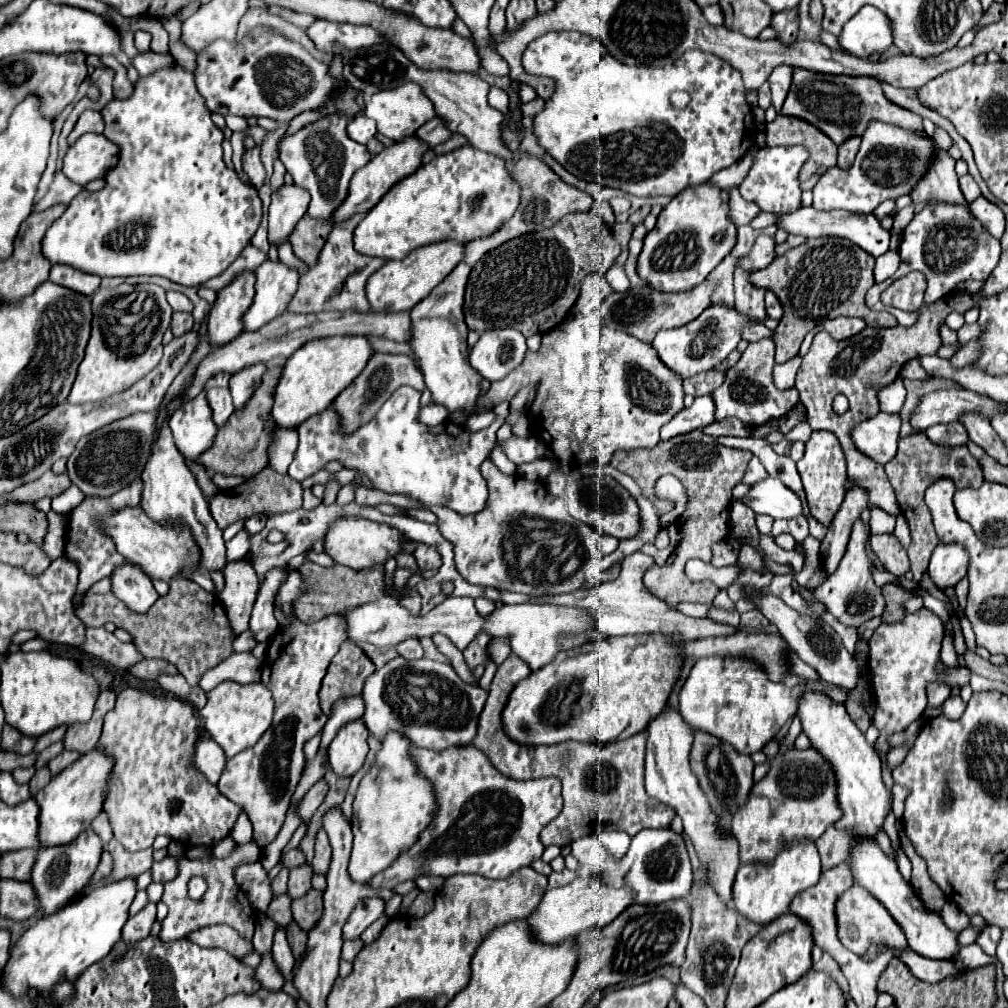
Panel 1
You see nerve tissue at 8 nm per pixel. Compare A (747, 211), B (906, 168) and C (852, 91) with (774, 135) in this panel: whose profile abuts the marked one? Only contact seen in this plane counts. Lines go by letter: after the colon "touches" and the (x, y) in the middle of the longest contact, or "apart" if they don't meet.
A: apart
B: touches (822, 174)
C: touches (812, 125)

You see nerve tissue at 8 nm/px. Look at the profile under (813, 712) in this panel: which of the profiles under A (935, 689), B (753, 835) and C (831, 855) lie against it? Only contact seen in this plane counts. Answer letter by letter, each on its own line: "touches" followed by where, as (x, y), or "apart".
A: apart
B: touches (835, 778)
C: touches (842, 829)

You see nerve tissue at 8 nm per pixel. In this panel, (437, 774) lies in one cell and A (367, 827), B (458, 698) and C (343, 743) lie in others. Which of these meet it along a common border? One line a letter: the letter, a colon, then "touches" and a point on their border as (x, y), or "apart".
A: touches (426, 826)
B: touches (441, 749)
C: apart

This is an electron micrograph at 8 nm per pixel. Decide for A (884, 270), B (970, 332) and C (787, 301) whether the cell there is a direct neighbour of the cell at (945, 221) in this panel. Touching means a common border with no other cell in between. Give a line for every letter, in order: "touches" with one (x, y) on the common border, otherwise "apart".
A: touches (894, 272)
B: apart
C: touches (878, 310)

